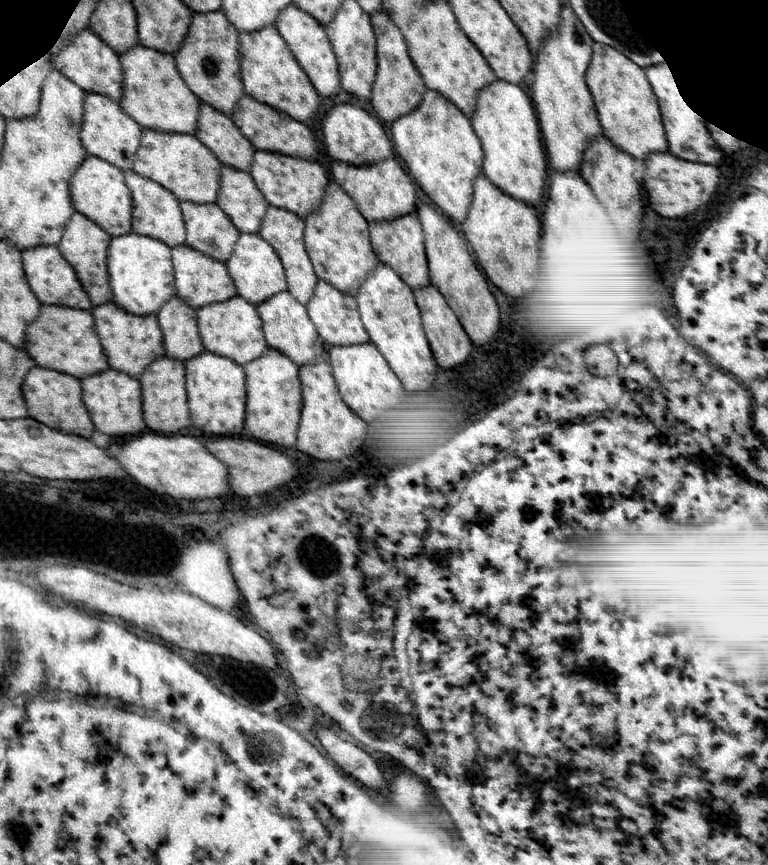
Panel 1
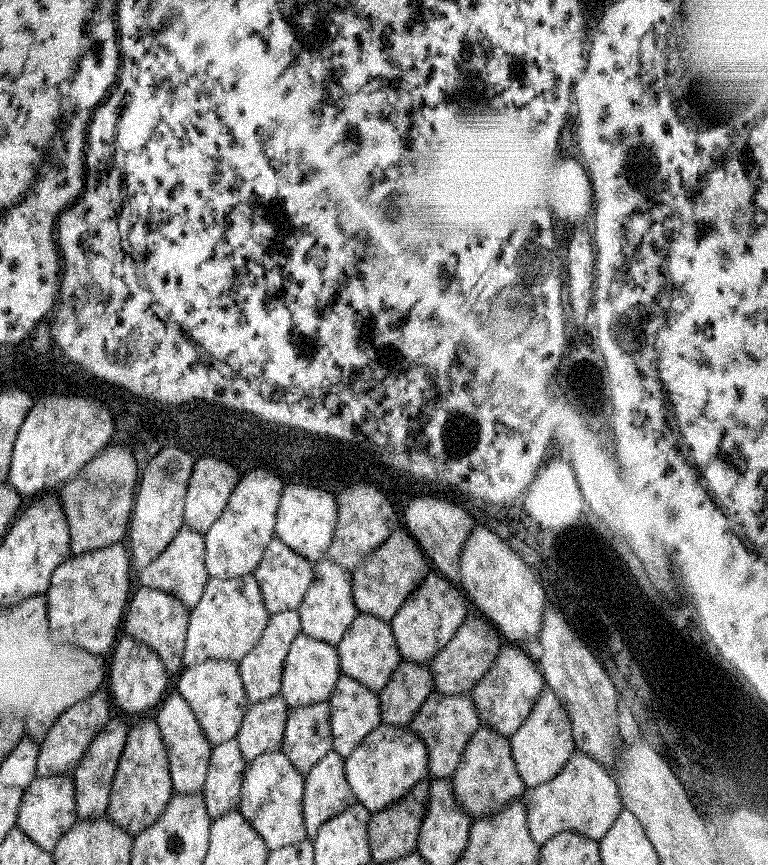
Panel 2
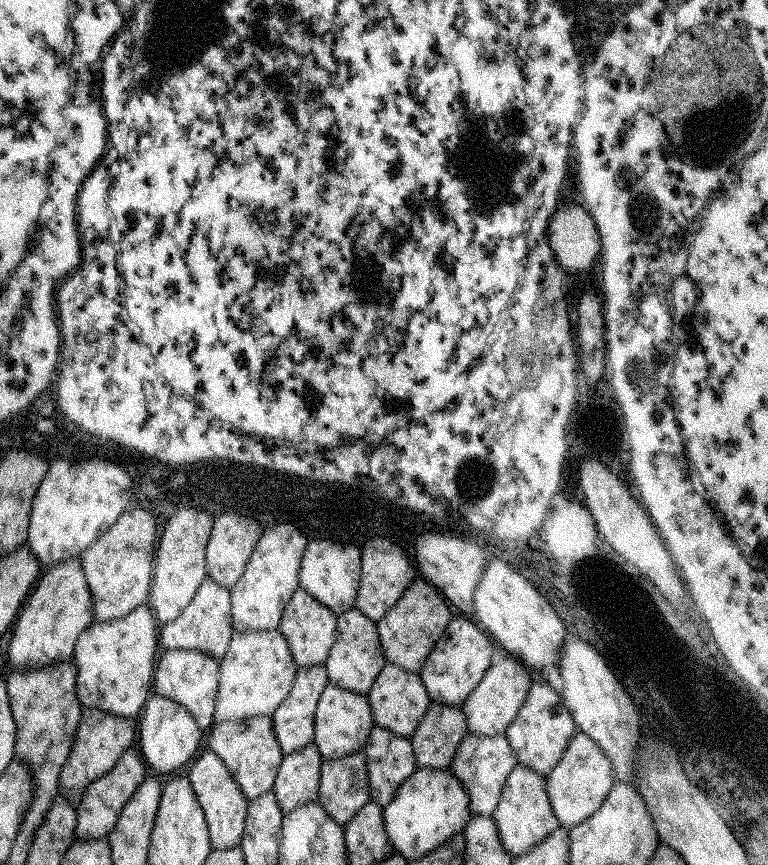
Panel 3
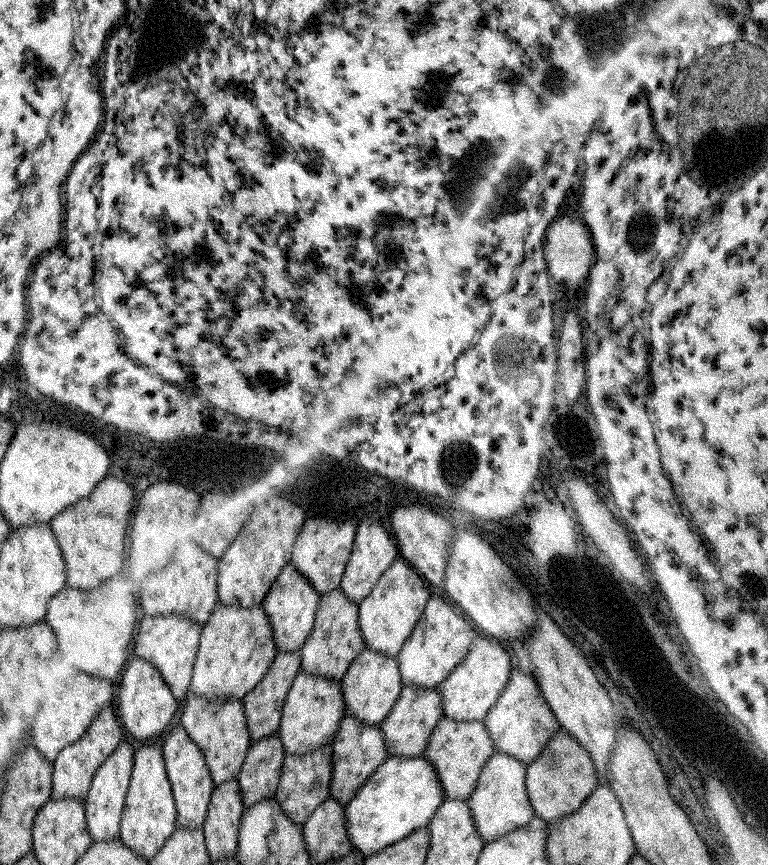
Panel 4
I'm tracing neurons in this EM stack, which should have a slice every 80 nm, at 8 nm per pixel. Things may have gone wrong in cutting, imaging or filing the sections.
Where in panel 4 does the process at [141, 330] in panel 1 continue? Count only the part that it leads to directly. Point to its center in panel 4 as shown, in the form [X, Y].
[461, 749]

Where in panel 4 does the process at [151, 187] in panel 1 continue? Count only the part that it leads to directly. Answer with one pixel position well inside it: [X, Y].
[325, 831]

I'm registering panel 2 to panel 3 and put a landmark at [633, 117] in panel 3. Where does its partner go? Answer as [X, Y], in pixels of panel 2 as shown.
[633, 74]

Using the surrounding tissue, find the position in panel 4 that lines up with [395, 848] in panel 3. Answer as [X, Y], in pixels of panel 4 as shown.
[351, 848]

